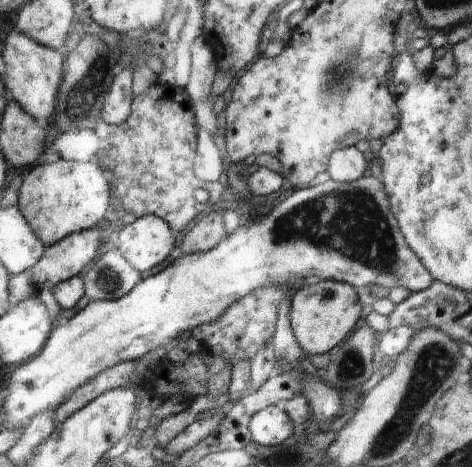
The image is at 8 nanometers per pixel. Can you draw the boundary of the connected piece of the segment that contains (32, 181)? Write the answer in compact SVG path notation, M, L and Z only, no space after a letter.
M57 161L57 163L43 163L33 167L19 189L19 211L27 219L27 224L33 233L41 239L43 245L56 245L68 238L73 231L75 234L81 229L89 229L97 225L107 207L109 207L109 181L105 173L95 163L73 163L73 161Z

